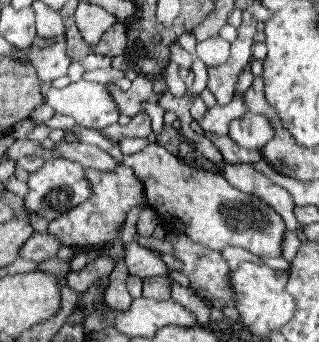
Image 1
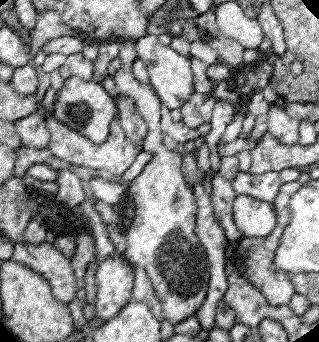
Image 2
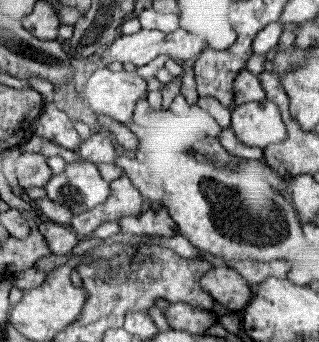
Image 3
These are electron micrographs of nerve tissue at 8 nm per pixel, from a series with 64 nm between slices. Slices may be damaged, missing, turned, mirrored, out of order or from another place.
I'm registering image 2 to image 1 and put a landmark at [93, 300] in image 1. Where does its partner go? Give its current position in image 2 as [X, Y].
[18, 204]

